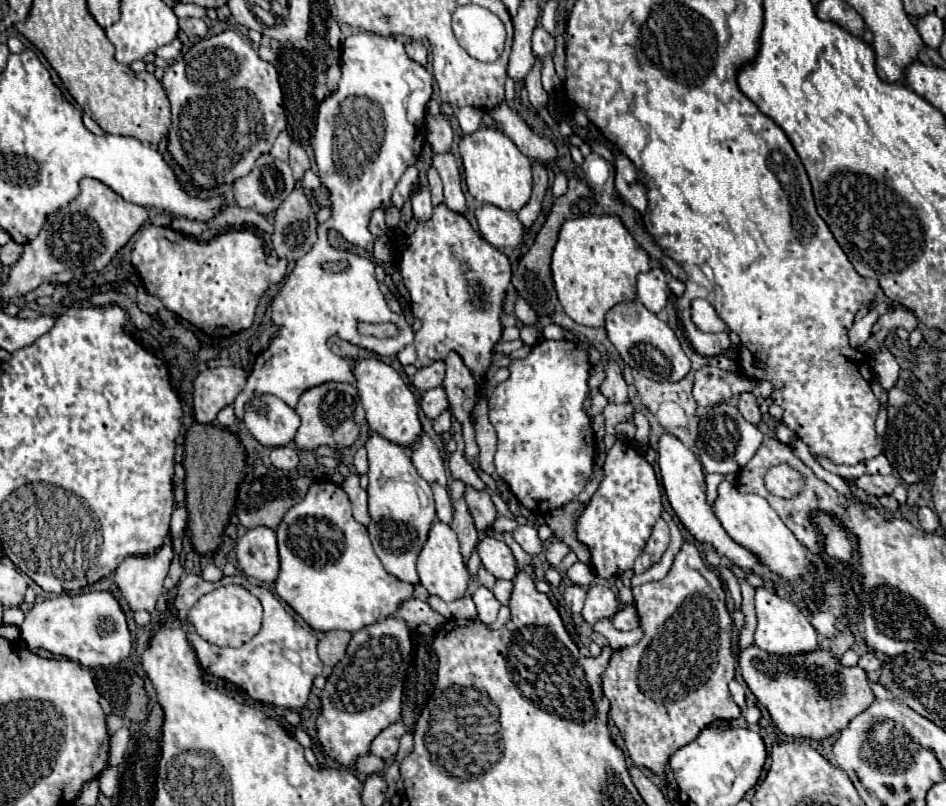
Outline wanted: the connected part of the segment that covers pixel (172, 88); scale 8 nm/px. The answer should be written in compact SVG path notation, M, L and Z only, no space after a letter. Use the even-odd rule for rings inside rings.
M234 31L202 39L180 61L172 63L162 77L164 91L172 105L172 125L168 131L168 151L178 167L188 175L190 183L198 189L214 189L216 185L234 183L248 175L256 159L270 151L274 139L286 129L282 89L278 71L262 61L256 49Z

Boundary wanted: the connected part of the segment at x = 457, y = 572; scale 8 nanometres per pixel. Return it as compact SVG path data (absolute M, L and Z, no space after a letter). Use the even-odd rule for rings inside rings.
M434 521L430 535L428 535L428 541L426 541L426 545L418 557L418 575L420 575L420 583L428 589L428 593L438 595L444 601L456 601L456 599L466 595L470 571L468 571L466 559L460 553L458 535L448 523Z

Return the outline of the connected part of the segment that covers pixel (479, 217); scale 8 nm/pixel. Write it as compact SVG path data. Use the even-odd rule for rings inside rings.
M482 205L474 211L474 215L482 239L492 247L512 251L524 243L524 229L514 211L504 211L494 205Z

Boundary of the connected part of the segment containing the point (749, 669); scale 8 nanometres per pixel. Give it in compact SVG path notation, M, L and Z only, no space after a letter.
M750 645L740 653L738 663L746 685L768 709L776 727L792 737L814 741L830 737L874 701L866 673L860 667L844 669L830 651L818 649L806 655L780 657Z

